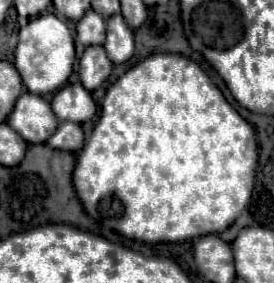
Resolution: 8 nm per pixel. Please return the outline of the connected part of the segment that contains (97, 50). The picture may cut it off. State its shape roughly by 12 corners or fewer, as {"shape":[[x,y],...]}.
{"shape":[[91,45],[79,59],[85,89],[97,89],[111,73],[101,45]]}

